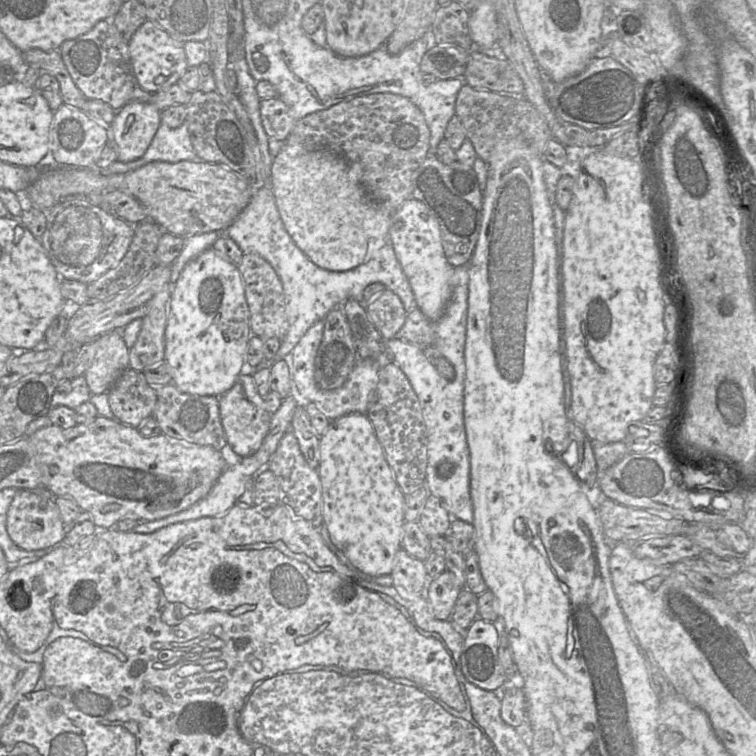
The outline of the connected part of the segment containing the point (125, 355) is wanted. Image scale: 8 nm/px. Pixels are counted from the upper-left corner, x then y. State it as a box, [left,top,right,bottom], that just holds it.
[84,330,129,394]

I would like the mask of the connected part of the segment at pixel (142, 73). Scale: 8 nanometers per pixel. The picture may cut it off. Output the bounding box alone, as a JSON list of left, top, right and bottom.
[129,19,189,94]

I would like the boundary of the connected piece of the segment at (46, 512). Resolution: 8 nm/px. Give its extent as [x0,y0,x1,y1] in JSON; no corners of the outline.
[6,489,63,551]

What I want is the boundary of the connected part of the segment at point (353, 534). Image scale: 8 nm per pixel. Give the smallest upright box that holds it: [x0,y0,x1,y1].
[317,413,405,577]

